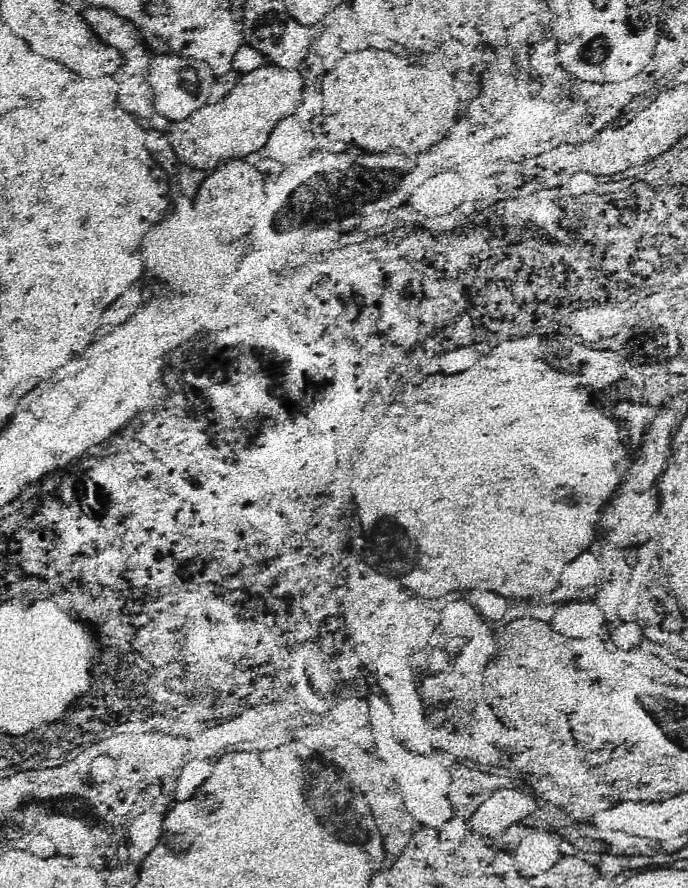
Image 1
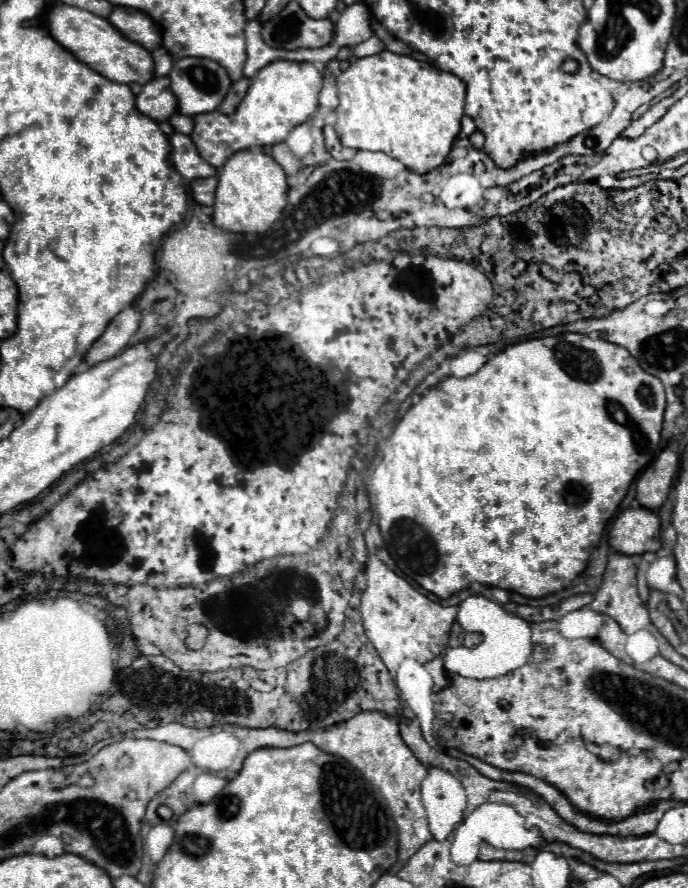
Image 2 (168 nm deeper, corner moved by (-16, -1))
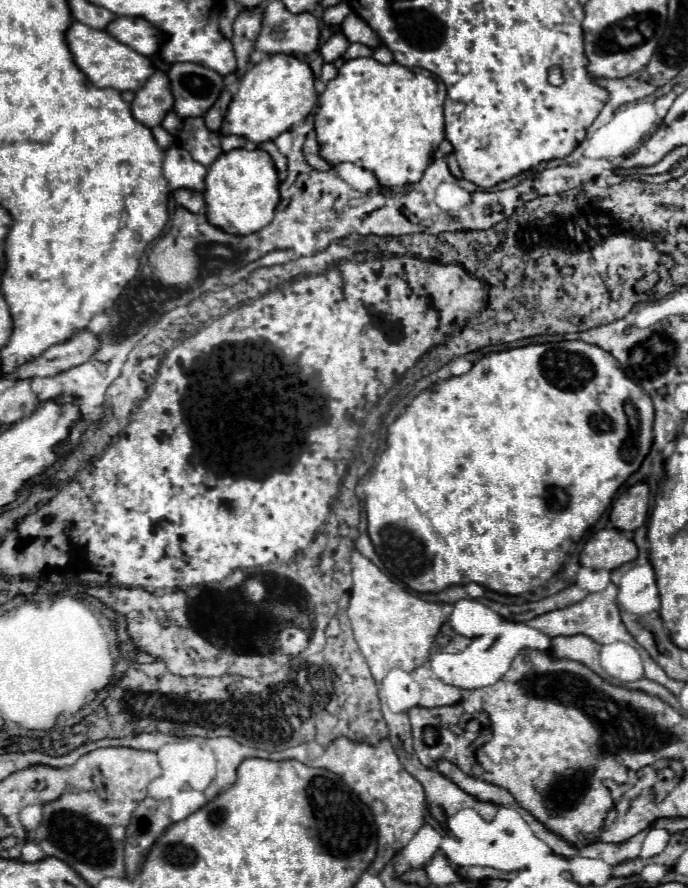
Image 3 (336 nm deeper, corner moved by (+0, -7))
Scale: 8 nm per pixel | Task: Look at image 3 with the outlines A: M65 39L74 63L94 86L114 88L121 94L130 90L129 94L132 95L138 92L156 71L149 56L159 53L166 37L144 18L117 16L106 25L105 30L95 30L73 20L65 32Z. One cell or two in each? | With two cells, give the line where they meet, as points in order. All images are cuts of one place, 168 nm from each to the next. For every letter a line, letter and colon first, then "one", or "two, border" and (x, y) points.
A: two, border (105, 29), (120, 42), (148, 57)

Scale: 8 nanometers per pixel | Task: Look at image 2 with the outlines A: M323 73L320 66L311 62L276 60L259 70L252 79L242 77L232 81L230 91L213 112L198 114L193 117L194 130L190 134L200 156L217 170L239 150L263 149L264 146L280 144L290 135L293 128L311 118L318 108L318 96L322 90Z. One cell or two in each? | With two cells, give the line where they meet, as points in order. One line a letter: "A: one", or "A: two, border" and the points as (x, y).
A: two, border (251, 79), (249, 86), (233, 112), (227, 114), (218, 111)

